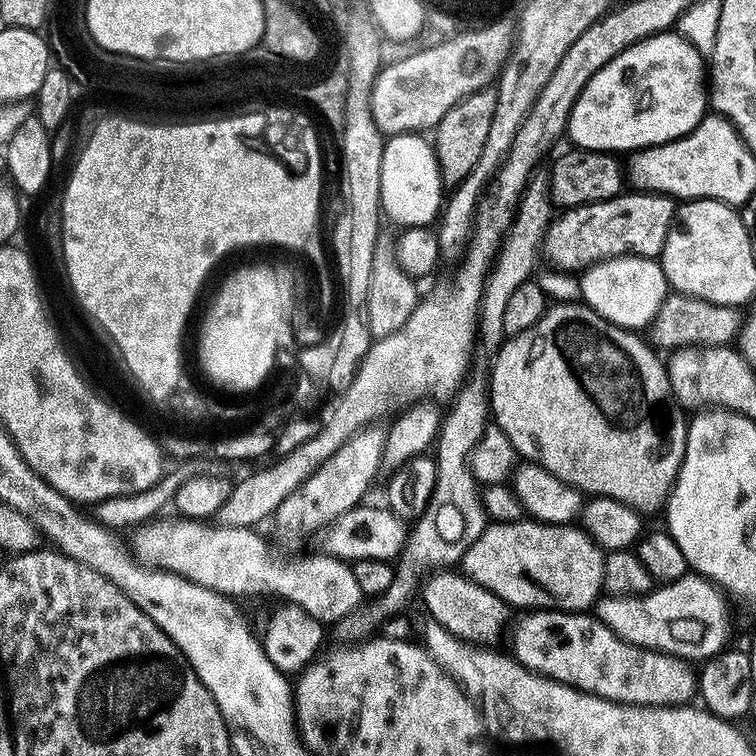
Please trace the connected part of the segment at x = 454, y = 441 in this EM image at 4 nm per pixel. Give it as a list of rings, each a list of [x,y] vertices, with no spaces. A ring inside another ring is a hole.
[[[487,379],[476,380],[472,384],[472,388],[467,388],[468,387],[465,387],[463,391],[451,401],[450,407],[452,407],[452,409],[450,409],[449,412],[447,409],[446,415],[443,417],[440,425],[438,443],[434,448],[434,459],[436,462],[436,485],[434,486],[434,494],[430,498],[430,502],[427,506],[425,506],[424,513],[411,525],[404,550],[400,553],[394,564],[394,575],[390,582],[390,590],[386,590],[380,596],[375,597],[371,602],[365,603],[363,606],[357,608],[356,611],[351,612],[346,618],[336,621],[334,631],[336,631],[337,638],[340,639],[337,641],[363,642],[369,639],[369,637],[381,627],[385,620],[389,620],[393,616],[401,615],[401,613],[405,611],[403,608],[406,607],[415,596],[417,599],[426,573],[429,570],[448,570],[453,566],[459,565],[461,561],[463,561],[466,550],[470,550],[470,546],[474,546],[474,542],[478,542],[478,538],[483,534],[485,528],[488,527],[490,521],[484,509],[482,488],[476,477],[473,476],[470,471],[470,457],[472,451],[476,449],[476,443],[480,441],[480,436],[490,424],[490,384]]]

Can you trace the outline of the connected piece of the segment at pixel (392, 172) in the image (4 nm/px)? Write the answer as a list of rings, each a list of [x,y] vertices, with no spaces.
[[[403,132],[401,136],[391,137],[384,145],[380,206],[387,219],[389,216],[404,228],[423,228],[435,221],[446,200],[446,185],[440,176],[435,147],[424,139],[423,135]]]

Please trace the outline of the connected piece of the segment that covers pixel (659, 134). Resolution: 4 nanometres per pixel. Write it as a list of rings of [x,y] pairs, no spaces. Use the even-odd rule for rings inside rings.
[[[669,30],[622,50],[590,78],[574,102],[567,135],[580,150],[628,154],[693,132],[709,104],[705,57],[679,31]]]

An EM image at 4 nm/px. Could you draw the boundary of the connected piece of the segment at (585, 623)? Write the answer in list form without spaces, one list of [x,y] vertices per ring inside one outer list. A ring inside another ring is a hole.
[[[532,610],[515,624],[512,632],[511,655],[523,668],[530,668],[541,676],[578,688],[590,695],[612,700],[616,704],[641,704],[648,707],[687,705],[698,692],[698,672],[689,661],[680,656],[668,656],[649,648],[639,648],[614,634],[595,615],[559,610]]]

